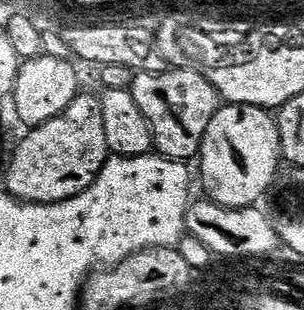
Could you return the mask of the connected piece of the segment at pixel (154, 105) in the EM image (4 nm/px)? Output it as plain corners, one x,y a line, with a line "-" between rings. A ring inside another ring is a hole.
170,67
164,73
137,73
131,85
134,103
152,128
152,144
155,152
162,157
169,157
171,161
185,163
199,158
200,148
206,135
206,127
210,127
210,119
220,110
222,98
220,92
208,82
206,75
191,67

